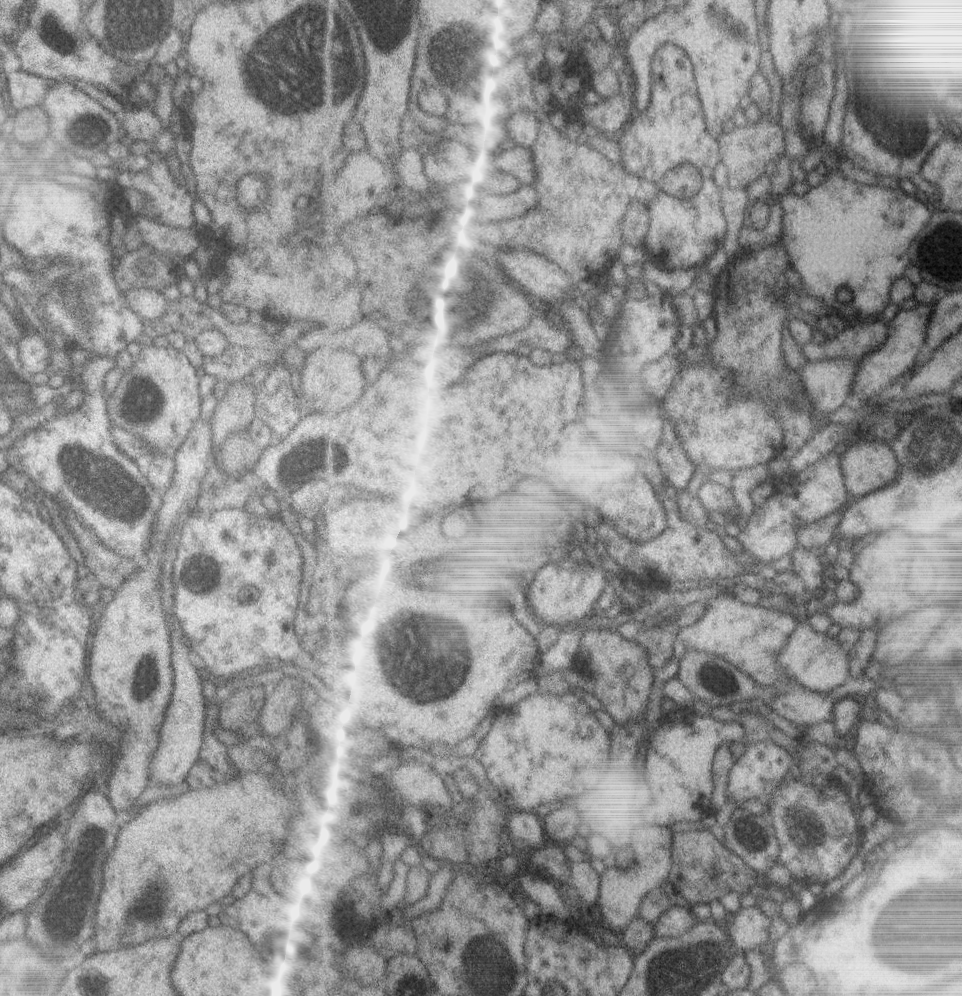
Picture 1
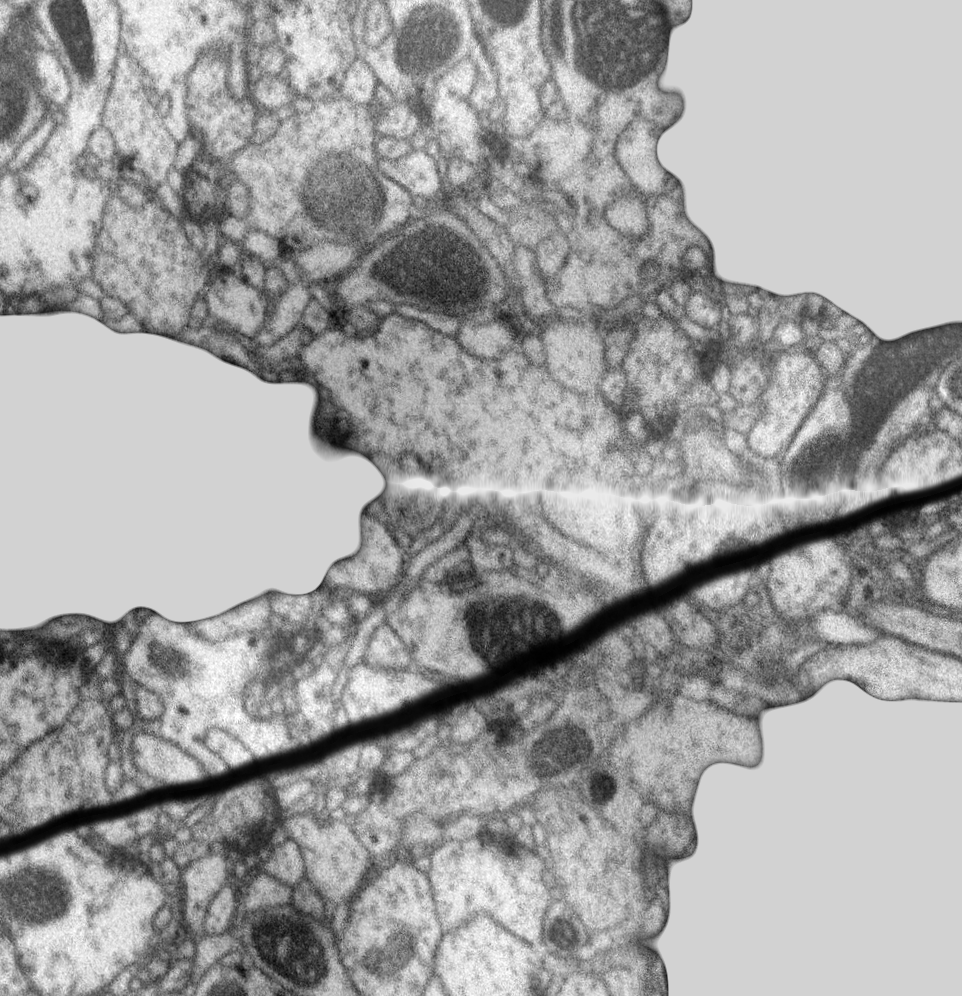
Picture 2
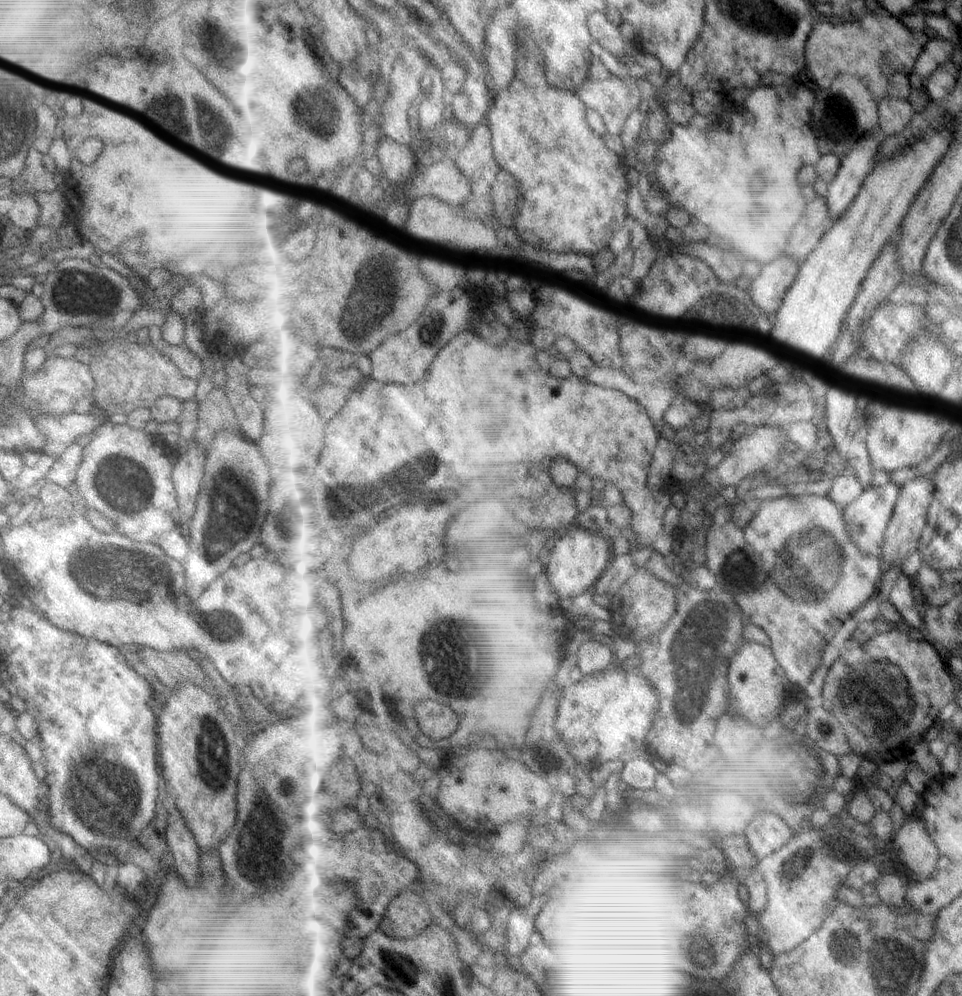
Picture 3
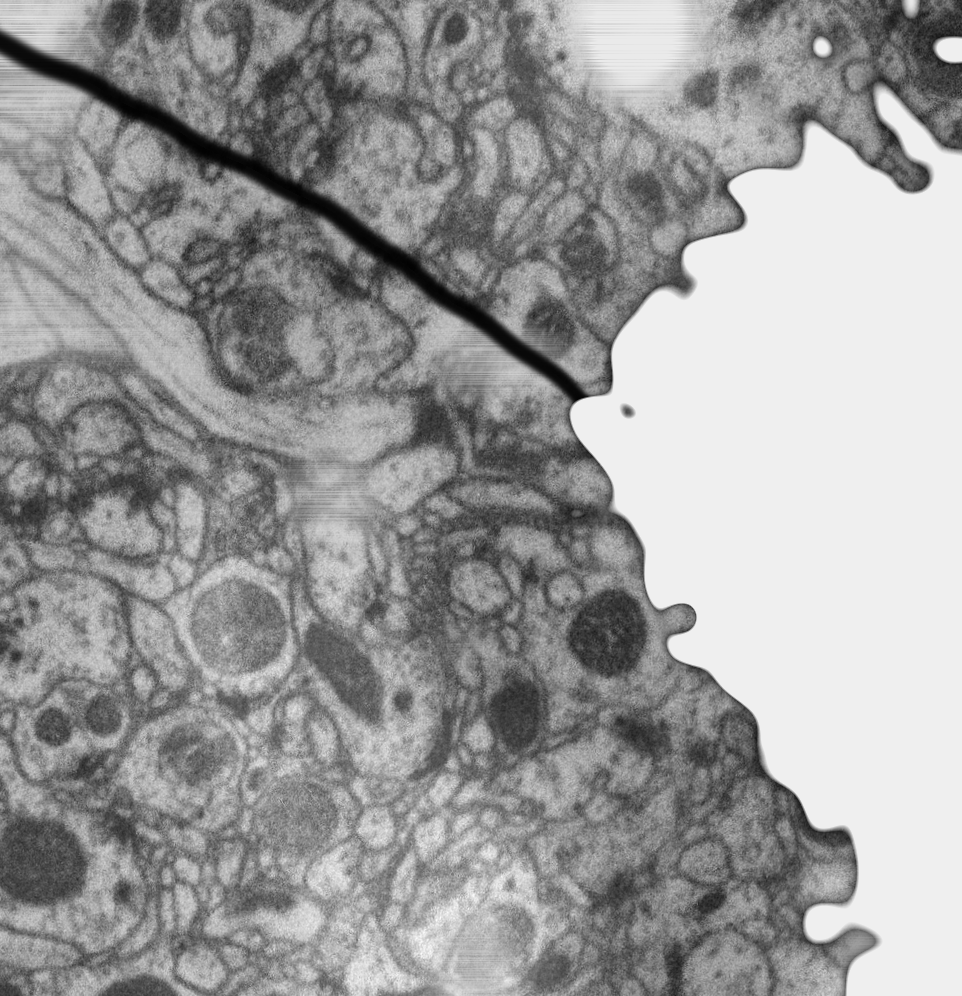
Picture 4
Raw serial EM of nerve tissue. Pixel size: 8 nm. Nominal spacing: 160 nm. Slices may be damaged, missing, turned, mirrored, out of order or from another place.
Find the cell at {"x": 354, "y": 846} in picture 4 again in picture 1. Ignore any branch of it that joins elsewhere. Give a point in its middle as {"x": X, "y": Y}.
{"x": 678, "y": 920}

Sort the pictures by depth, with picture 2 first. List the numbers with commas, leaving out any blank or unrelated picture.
2, 1, 3, 4

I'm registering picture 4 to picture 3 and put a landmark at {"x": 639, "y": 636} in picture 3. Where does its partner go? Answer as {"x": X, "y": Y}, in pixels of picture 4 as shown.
{"x": 415, "y": 655}

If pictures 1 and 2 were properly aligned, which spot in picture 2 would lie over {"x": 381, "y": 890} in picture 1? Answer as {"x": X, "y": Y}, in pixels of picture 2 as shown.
{"x": 570, "y": 828}

